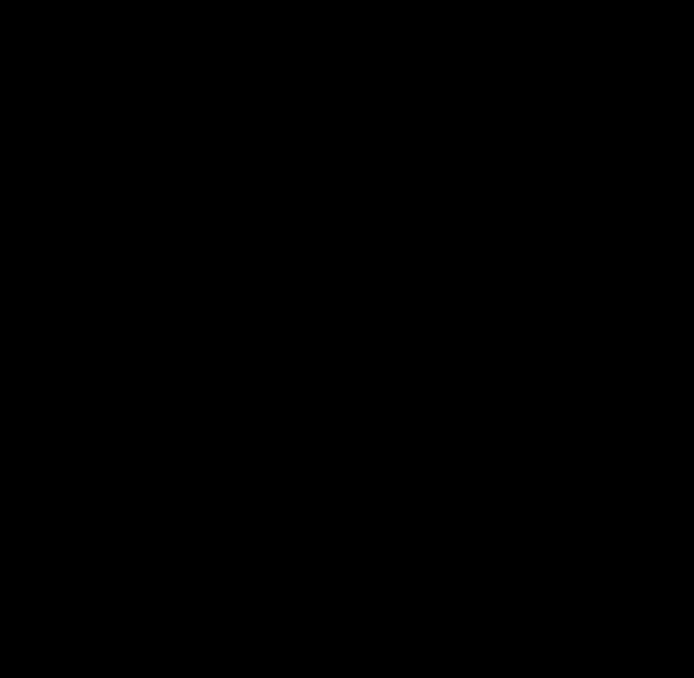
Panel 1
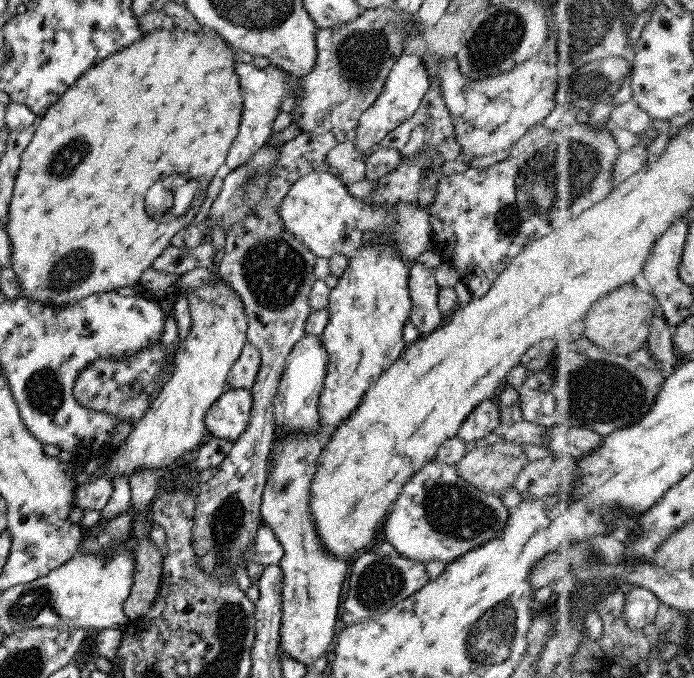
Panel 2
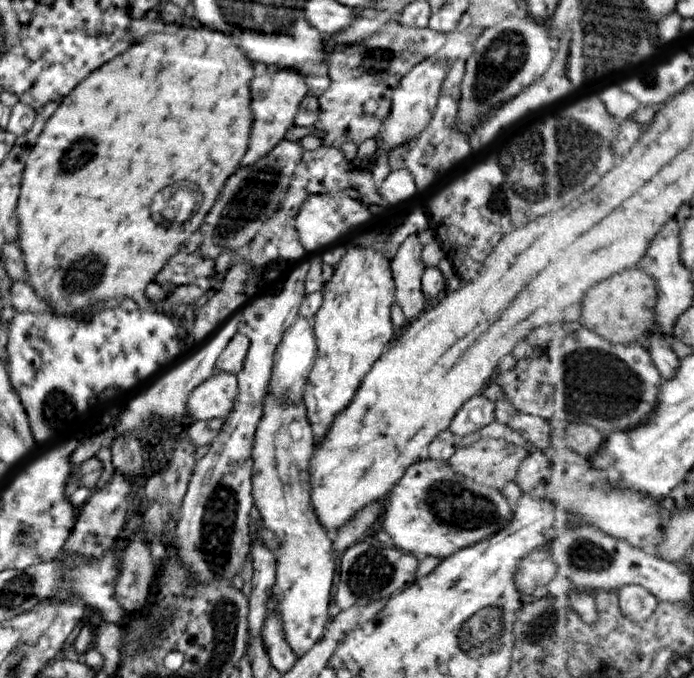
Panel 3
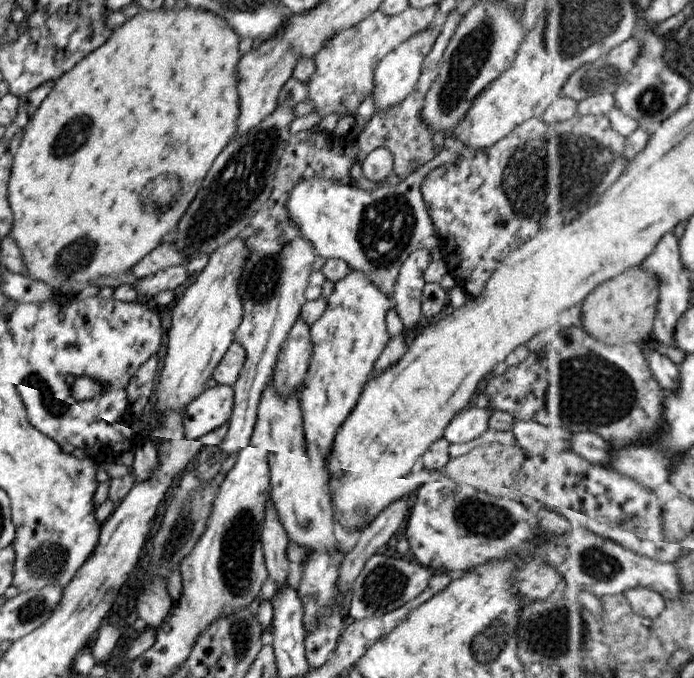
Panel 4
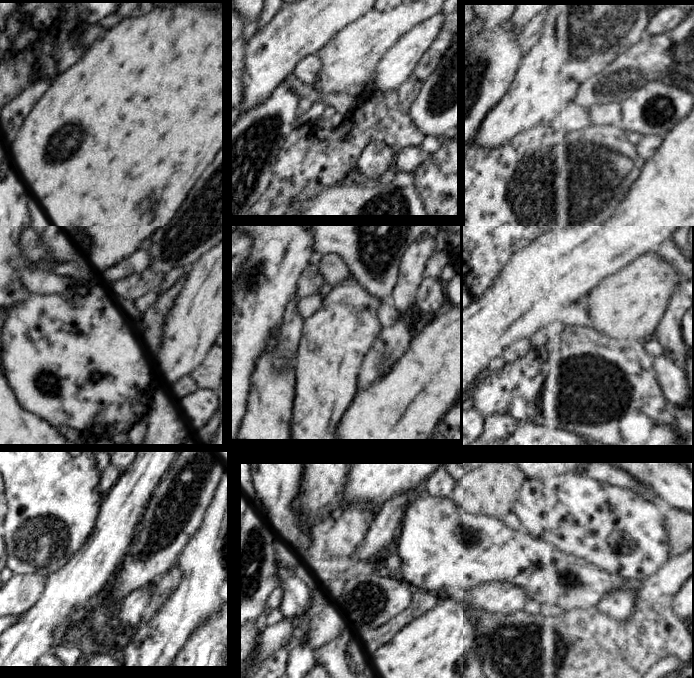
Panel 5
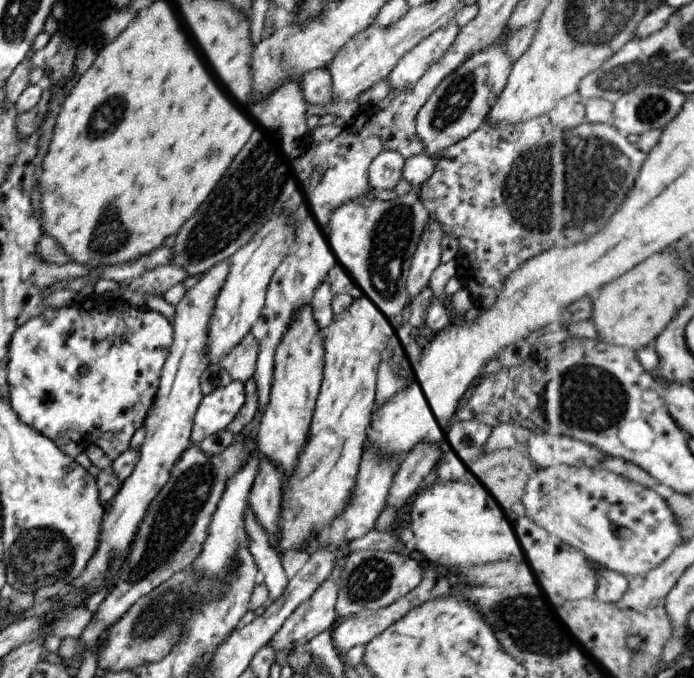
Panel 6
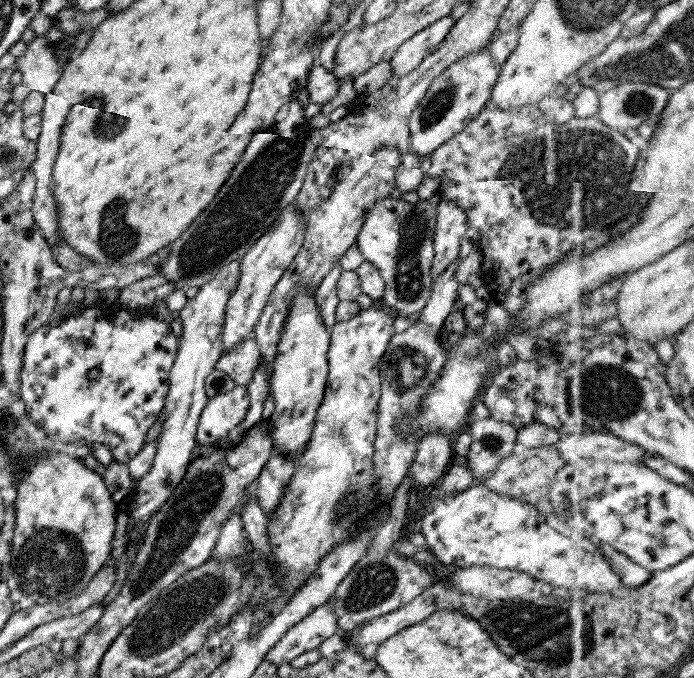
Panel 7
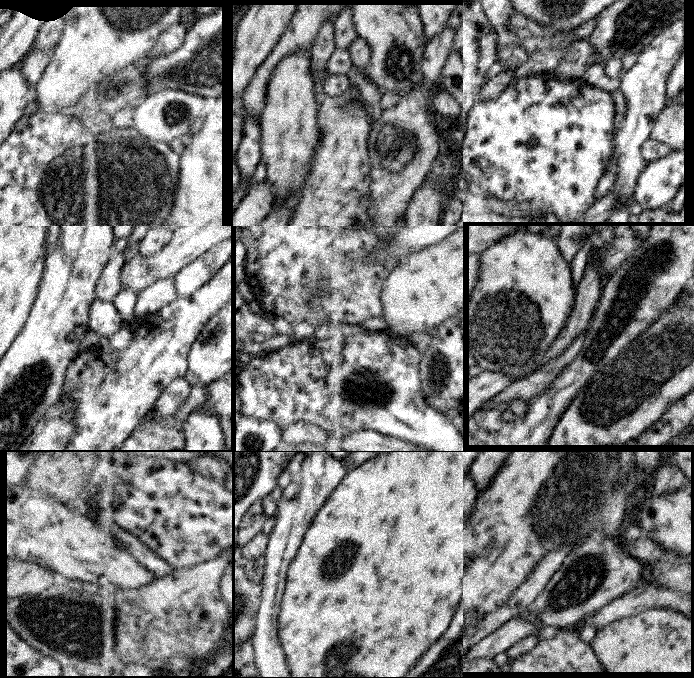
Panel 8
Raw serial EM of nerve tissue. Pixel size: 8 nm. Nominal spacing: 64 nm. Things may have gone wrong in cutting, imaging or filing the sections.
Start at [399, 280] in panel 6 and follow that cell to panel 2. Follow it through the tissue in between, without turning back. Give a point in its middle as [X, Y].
[318, 210]

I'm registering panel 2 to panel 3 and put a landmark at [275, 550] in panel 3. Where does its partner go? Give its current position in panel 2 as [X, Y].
[282, 561]

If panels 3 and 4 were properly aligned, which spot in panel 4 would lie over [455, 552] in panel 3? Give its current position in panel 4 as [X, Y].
[470, 561]

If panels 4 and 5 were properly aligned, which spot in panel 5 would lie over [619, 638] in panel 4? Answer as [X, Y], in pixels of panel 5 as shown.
[594, 654]

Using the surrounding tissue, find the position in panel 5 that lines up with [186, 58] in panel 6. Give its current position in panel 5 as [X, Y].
[148, 79]

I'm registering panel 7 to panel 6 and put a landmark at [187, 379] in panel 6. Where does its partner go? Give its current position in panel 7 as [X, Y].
[194, 385]

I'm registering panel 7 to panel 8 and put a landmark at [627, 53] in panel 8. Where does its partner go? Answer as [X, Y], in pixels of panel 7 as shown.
[187, 286]

